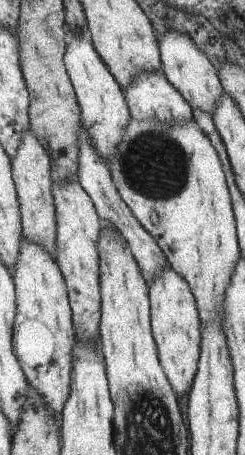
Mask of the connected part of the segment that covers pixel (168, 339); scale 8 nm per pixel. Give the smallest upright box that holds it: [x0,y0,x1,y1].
[151,266,202,398]

